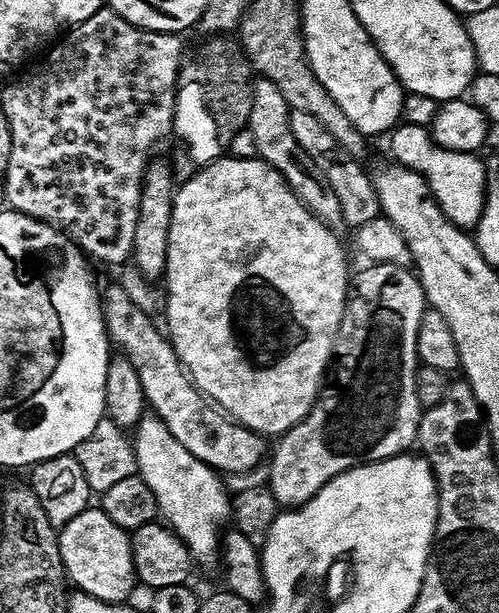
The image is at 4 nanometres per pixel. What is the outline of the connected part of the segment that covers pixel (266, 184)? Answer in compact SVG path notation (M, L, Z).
M219 157L201 166L196 171L197 175L190 176L185 183L181 182L173 194L166 269L162 280L162 286L168 290L168 300L164 303L164 315L168 318L166 334L172 340L172 348L176 350L188 378L205 397L244 427L265 437L279 437L302 422L316 402L322 380L334 355L336 331L340 327L344 302L348 300L350 270L348 271L348 263L344 260L344 251L336 240L337 232L327 227L318 217L314 217L314 213L310 213L310 209L306 209L306 205L298 201L296 194L288 188L287 181L265 159L227 158Z

